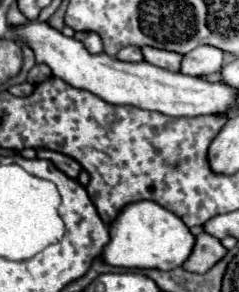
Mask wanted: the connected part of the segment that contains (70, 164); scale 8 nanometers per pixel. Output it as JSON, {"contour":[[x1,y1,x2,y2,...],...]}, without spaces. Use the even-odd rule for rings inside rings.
{"contour":[[38,149,36,153,38,153,40,159,48,159,48,161,52,161,62,173,66,173,66,175,72,177,72,179,76,179,78,173,80,173,80,169,82,169,80,163,76,163,76,159,72,159,72,157,64,155,64,153,50,151,50,149]]}

